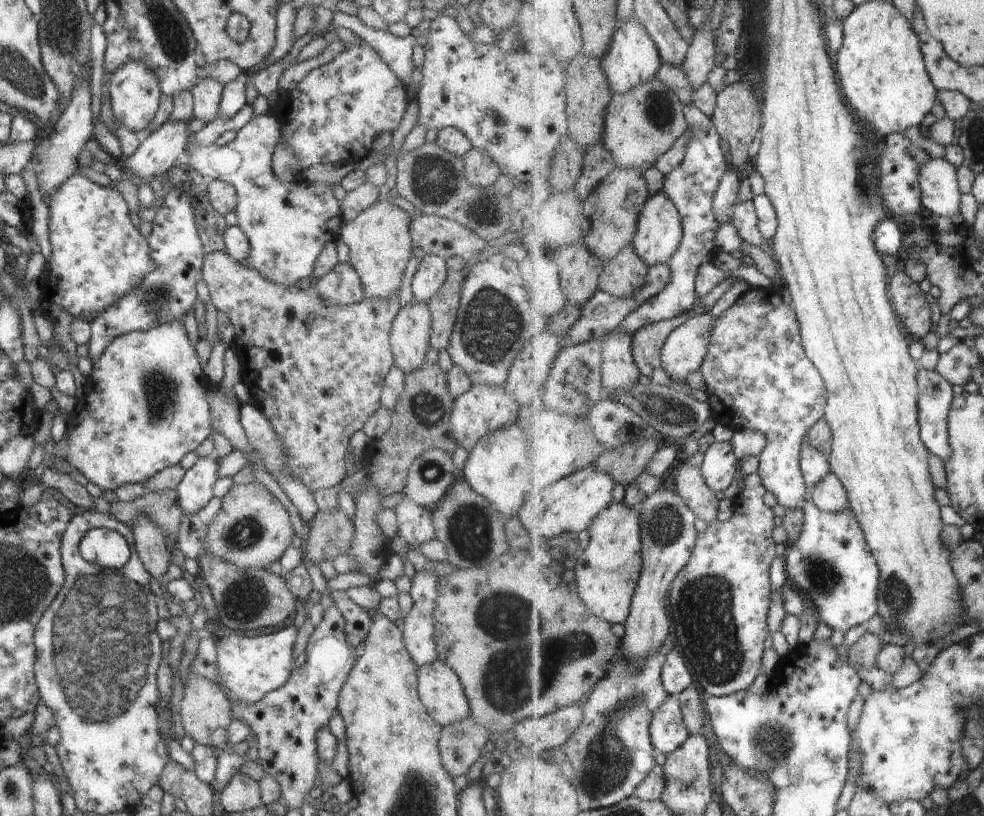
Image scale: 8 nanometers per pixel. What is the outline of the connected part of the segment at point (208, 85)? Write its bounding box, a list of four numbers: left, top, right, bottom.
[192,79,223,122]

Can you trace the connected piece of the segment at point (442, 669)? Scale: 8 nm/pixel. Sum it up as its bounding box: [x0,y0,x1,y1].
[417,658,470,728]

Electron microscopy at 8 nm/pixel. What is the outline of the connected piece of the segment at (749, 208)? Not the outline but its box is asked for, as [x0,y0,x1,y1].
[731,198,770,247]

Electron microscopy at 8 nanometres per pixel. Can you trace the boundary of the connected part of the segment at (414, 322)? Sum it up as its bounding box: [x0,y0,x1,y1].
[389,304,431,376]

